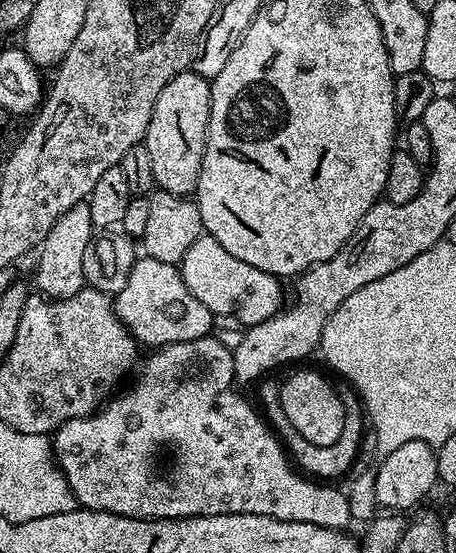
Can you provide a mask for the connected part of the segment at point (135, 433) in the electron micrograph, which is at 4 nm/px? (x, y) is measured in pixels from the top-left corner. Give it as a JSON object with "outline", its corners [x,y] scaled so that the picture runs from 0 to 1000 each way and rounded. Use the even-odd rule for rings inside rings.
{"outline":[[[461,606],[417,617],[379,617],[371,624],[338,629],[329,638],[336,640],[318,655],[314,655],[316,651],[307,655],[307,660],[311,658],[309,676],[303,678],[300,691],[294,693],[285,711],[259,709],[246,722],[232,723],[215,745],[195,754],[156,758],[132,769],[114,785],[112,810],[125,844],[147,866],[160,890],[160,904],[175,919],[206,920],[219,928],[250,928],[272,935],[303,935],[325,942],[331,939],[393,939],[395,935],[531,928],[533,931],[586,931],[594,939],[612,939],[614,942],[691,946],[700,953],[717,953],[719,957],[754,958],[757,948],[768,948],[765,902],[759,886],[754,882],[750,886],[737,884],[730,879],[737,875],[706,873],[702,868],[680,866],[654,854],[638,839],[636,828],[629,825],[618,799],[603,788],[601,778],[577,759],[575,749],[561,738],[555,741],[518,711],[522,705],[515,702],[511,687],[511,633],[487,620],[482,608]]]}

